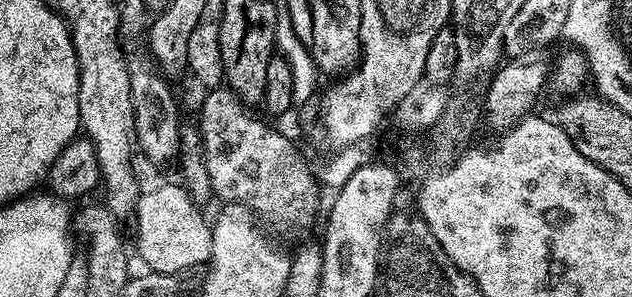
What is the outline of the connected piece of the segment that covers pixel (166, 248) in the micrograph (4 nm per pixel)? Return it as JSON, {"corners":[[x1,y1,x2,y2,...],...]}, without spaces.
{"corners":[[167,182,164,186,155,186,152,190,144,189,140,193,133,215,135,246,148,271,179,276,182,275,182,270,191,270,194,266,202,267,210,263,213,248,212,223,206,222,199,210,202,210,200,203,192,200,181,184,175,183,174,186]]}

